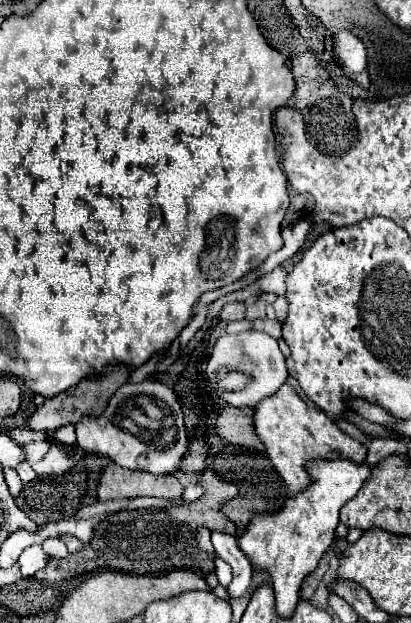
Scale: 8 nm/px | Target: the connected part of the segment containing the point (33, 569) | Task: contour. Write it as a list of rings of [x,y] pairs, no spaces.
[[[33,545],[29,549],[25,549],[19,557],[19,569],[23,577],[33,577],[37,571],[41,571],[49,561],[49,555],[43,551],[43,547]]]

